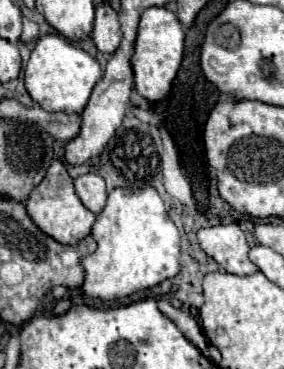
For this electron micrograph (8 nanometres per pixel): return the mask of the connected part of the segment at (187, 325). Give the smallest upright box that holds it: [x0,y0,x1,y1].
[158,296,208,350]

